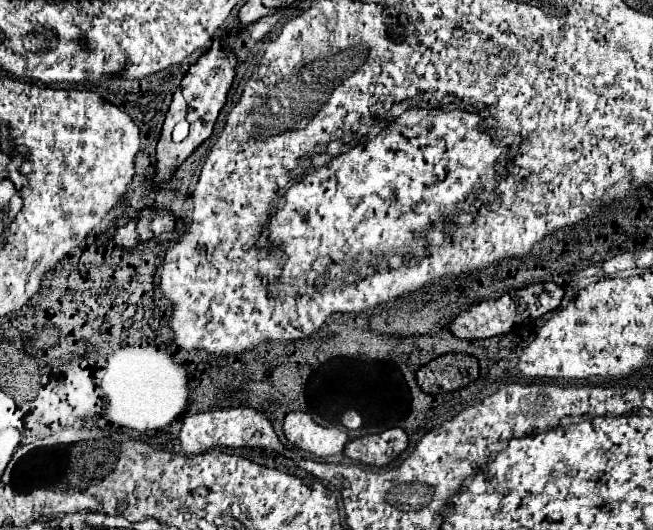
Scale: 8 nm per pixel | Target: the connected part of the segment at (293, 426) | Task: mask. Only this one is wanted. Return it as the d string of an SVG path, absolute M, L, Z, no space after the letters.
M289 412L285 416L283 432L291 444L315 456L341 454L349 440L343 428L323 428L305 412Z

